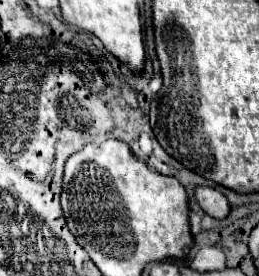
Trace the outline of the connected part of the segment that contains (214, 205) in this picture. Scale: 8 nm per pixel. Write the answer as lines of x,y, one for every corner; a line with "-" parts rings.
198,187
196,189
196,199
198,199
200,207
214,219
226,219
230,209
232,209
228,199
212,187

